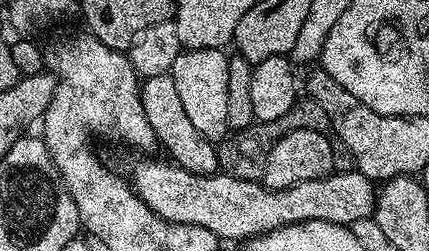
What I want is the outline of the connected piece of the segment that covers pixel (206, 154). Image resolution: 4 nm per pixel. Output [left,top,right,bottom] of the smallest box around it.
[139,73,219,174]

